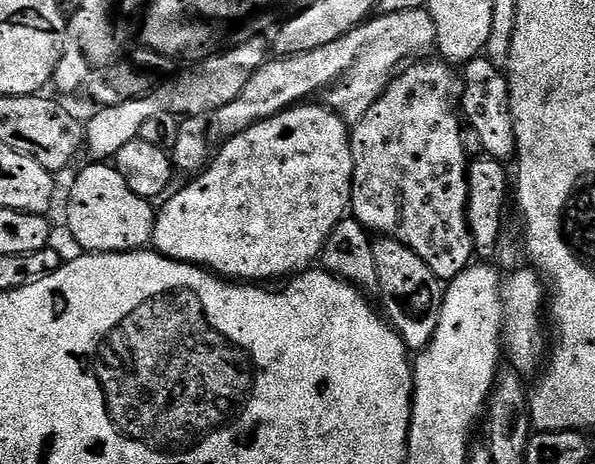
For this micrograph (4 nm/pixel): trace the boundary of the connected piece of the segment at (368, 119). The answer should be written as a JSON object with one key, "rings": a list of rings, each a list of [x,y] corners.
{"rings":[[[416,60],[411,64],[405,65],[397,73],[396,77],[393,78],[392,83],[388,85],[383,96],[374,104],[374,108],[370,108],[370,112],[365,118],[351,127],[352,153],[356,159],[356,167],[352,173],[352,204],[350,214],[351,217],[358,219],[373,235],[393,238],[402,244],[406,244],[406,248],[418,252],[418,256],[422,256],[422,260],[426,260],[428,267],[441,280],[451,280],[459,276],[463,270],[467,270],[474,262],[472,233],[468,227],[468,168],[470,157],[468,158],[468,150],[464,147],[464,134],[460,131],[462,118],[458,113],[458,102],[457,99],[456,102],[452,99],[455,94],[457,97],[462,82],[458,77],[457,71],[449,63],[443,60],[435,60],[436,62],[424,61],[428,60]]]}

